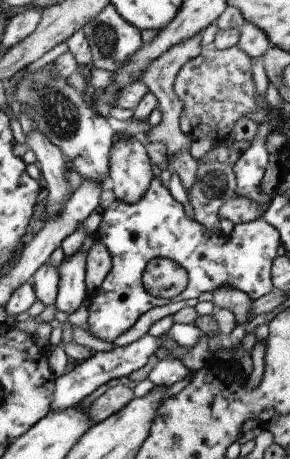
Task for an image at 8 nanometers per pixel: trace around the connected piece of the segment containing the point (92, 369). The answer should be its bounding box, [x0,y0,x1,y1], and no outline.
[52,334,158,410]

